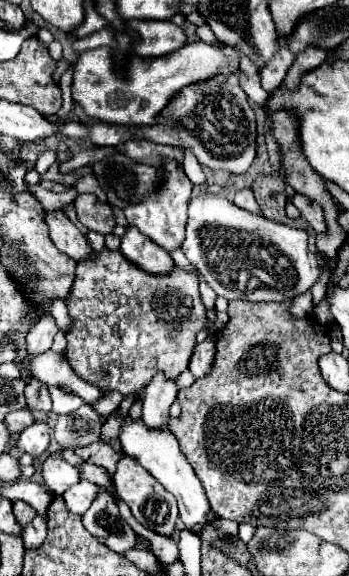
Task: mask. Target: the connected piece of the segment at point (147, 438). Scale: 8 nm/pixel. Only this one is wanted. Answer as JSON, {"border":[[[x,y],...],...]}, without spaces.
{"border":[[[131,418],[125,420],[123,424],[123,432],[119,436],[121,448],[127,456],[133,456],[139,460],[139,464],[155,478],[159,480],[167,492],[171,492],[177,498],[177,506],[179,506],[179,518],[183,520],[183,524],[187,528],[195,526],[195,524],[205,524],[207,522],[207,514],[211,512],[207,494],[203,490],[201,480],[195,476],[191,464],[183,458],[183,452],[179,450],[179,442],[177,438],[169,432],[169,430],[149,430],[145,428],[143,422],[133,422]]]}

